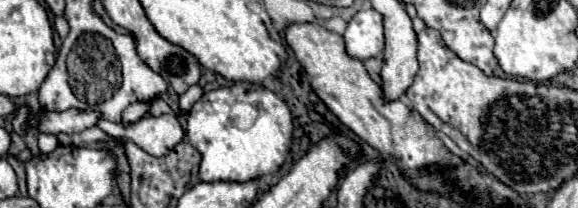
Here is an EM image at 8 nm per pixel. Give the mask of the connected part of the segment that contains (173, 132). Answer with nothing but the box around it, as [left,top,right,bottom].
[97,114,185,156]

